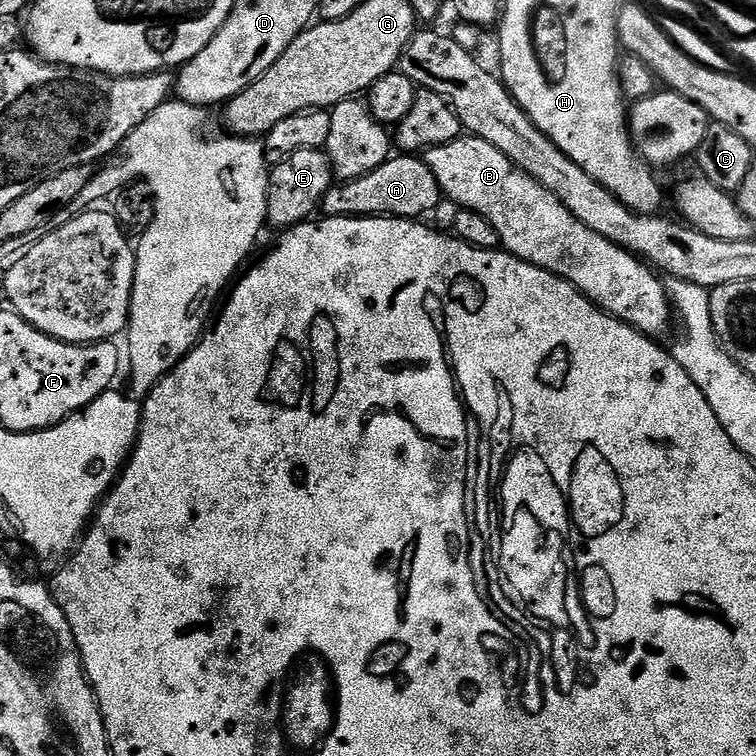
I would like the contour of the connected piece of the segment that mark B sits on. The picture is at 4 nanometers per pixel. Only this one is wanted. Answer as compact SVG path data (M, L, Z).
M464 134L459 140L429 148L423 153L422 159L426 166L430 166L441 193L447 199L452 200L459 208L482 214L482 218L486 218L486 222L490 222L490 226L498 230L503 251L570 282L591 304L613 316L615 320L636 328L644 336L660 338L667 330L668 323L671 320L673 323L674 309L668 301L665 281L649 265L614 242L602 238L602 234L594 234L594 230L582 226L582 222L578 222L578 218L574 218L574 214L570 214L570 210L566 210L566 206L562 206L562 202L558 202L558 198L550 194L550 190L546 190L534 178L530 178L530 174L514 166L514 162L510 162L510 158L502 154L502 150L494 150L490 142Z

